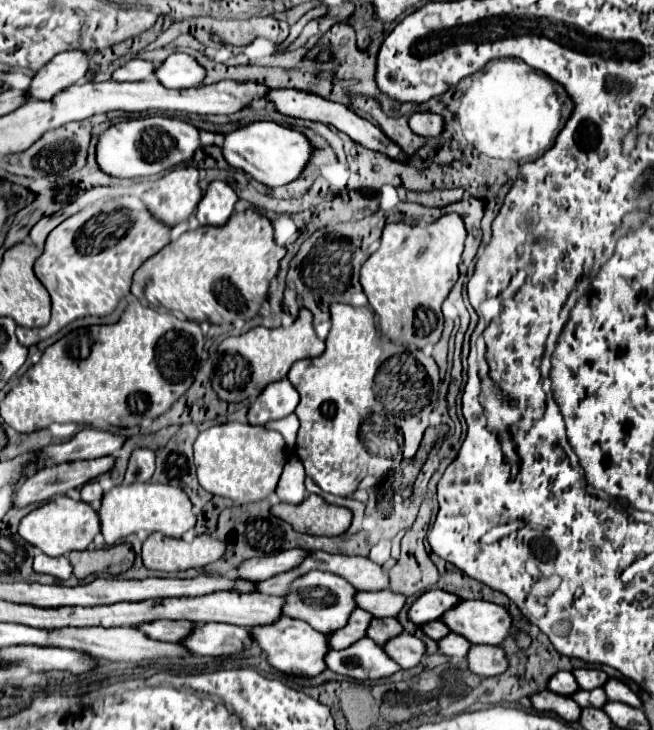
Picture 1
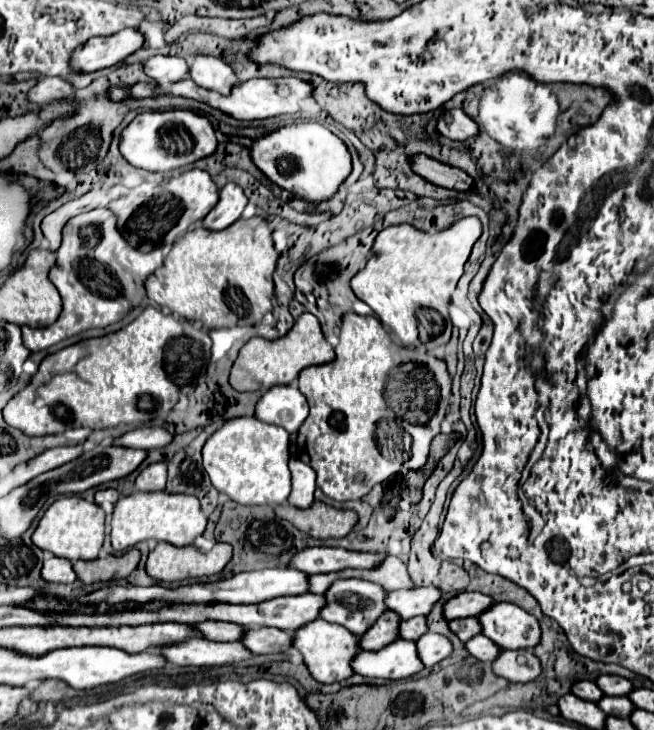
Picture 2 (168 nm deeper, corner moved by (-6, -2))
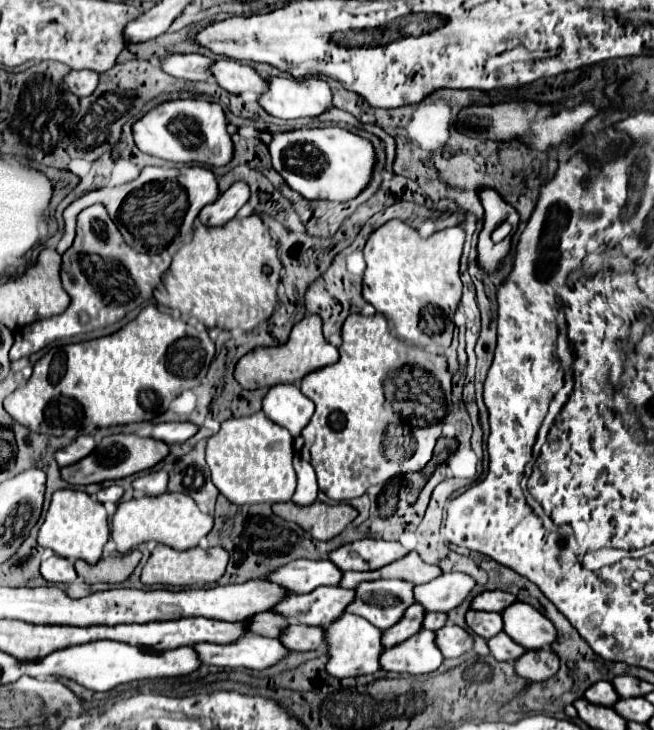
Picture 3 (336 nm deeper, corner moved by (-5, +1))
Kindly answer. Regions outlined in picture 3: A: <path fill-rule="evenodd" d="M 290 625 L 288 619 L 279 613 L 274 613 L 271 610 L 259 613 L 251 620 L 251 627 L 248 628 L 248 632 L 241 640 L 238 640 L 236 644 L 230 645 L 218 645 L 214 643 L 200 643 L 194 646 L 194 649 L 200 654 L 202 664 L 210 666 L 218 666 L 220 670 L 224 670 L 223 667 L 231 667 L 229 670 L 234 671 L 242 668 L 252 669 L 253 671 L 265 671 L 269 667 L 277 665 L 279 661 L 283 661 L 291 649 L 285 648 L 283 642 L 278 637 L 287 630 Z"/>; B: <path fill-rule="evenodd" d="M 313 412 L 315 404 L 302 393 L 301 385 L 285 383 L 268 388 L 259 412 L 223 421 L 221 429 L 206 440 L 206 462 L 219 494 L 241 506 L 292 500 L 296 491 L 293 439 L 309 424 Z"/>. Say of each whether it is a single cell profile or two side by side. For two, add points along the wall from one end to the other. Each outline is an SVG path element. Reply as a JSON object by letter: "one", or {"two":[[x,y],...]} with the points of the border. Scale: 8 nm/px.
{"A":{"two":[[248,631],[251,630],[264,636],[277,638]]},"B":{"two":[[263,410],[266,416],[283,426],[294,437]]}}

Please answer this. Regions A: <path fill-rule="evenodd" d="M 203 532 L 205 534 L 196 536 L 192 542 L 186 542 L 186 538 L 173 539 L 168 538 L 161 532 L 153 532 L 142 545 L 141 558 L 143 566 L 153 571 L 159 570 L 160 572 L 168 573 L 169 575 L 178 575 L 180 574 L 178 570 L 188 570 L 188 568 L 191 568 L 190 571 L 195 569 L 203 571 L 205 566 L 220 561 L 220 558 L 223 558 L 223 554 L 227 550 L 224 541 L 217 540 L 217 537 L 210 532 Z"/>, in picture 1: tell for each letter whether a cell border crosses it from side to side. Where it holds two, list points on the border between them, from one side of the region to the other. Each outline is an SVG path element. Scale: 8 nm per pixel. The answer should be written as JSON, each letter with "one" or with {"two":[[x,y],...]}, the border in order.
{"A":"one"}

